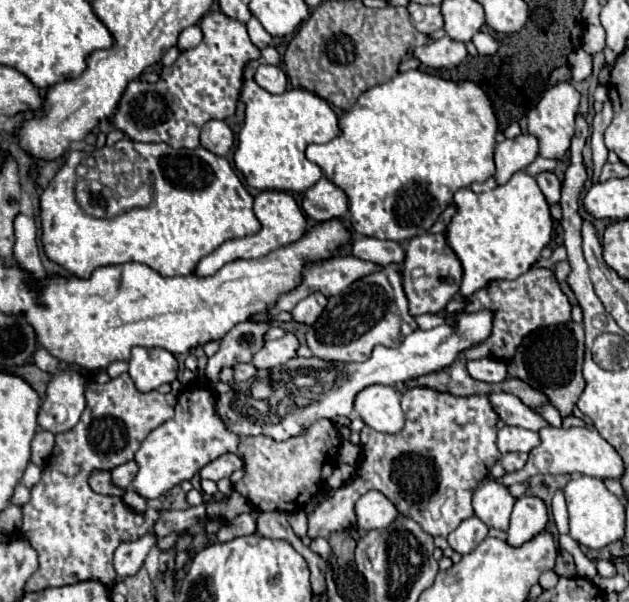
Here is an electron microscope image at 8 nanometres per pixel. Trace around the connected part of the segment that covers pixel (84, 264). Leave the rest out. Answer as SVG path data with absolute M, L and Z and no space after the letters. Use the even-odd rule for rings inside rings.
M134 144L142 160L148 162L150 172L154 174L154 202L146 208L132 208L116 218L94 218L84 214L82 206L74 194L74 168L76 152L68 152L66 164L60 168L58 176L40 196L40 220L42 220L42 244L46 256L66 268L78 278L88 278L98 266L124 264L124 262L142 262L160 272L162 276L192 274L198 262L214 252L222 242L232 238L252 236L260 230L260 222L252 212L252 196L236 176L230 162L222 156L212 154L206 148L196 150L174 150L168 144Z

